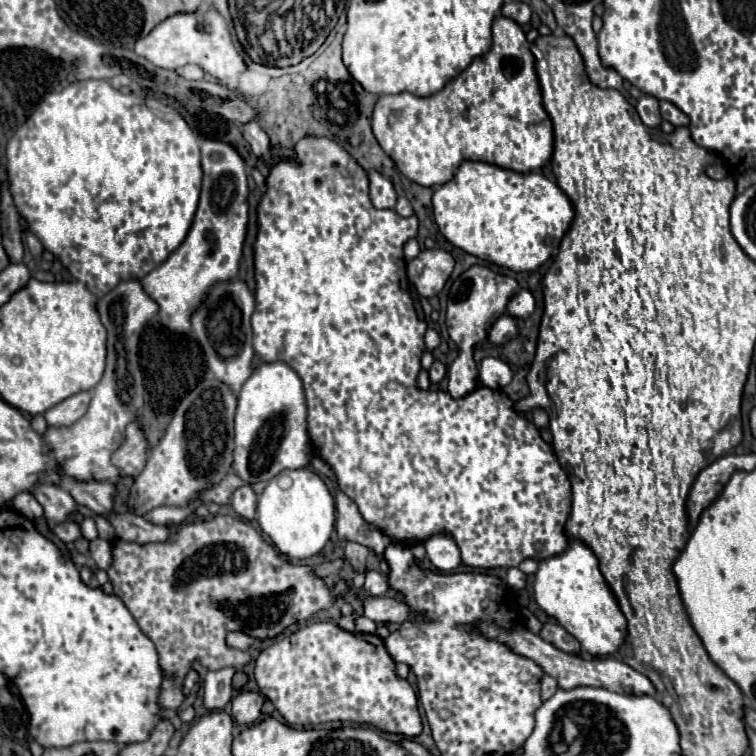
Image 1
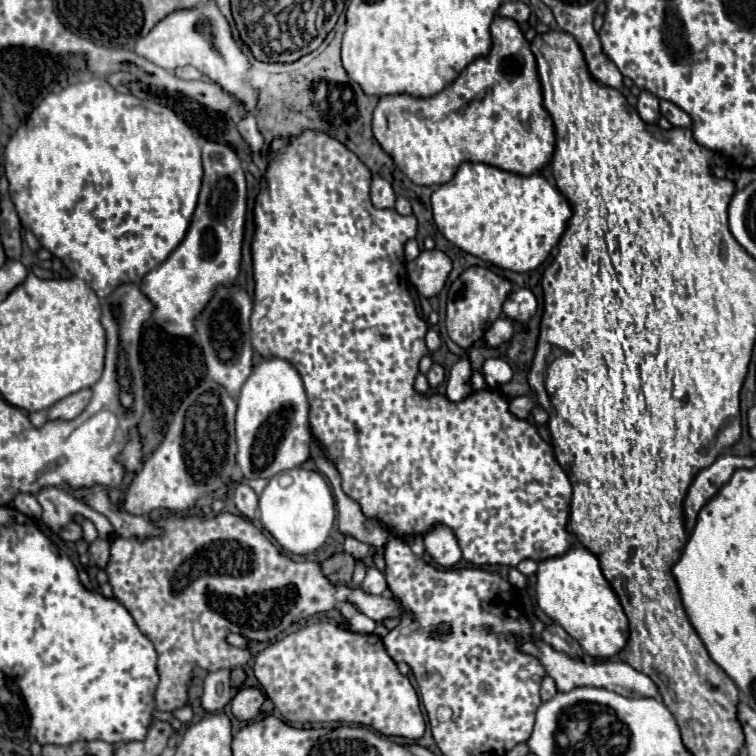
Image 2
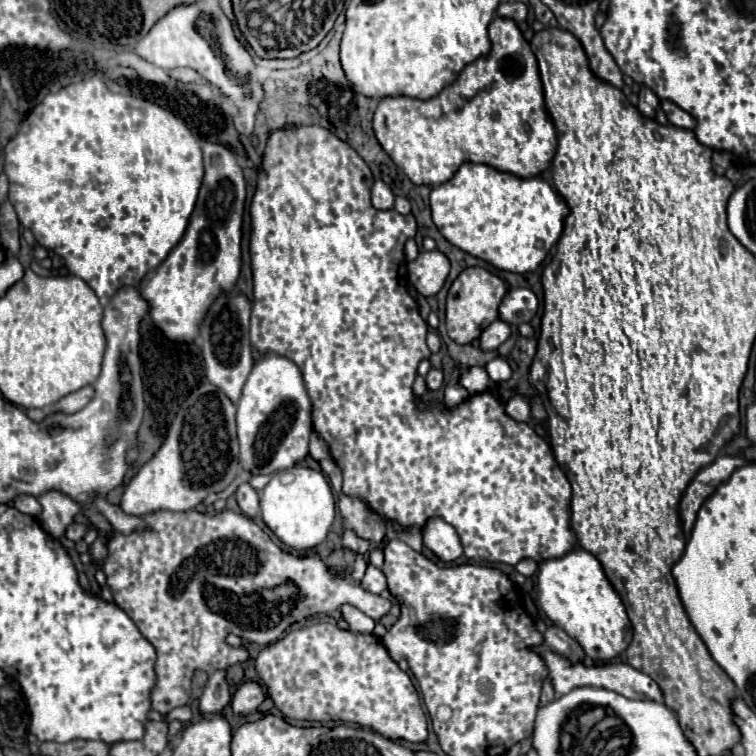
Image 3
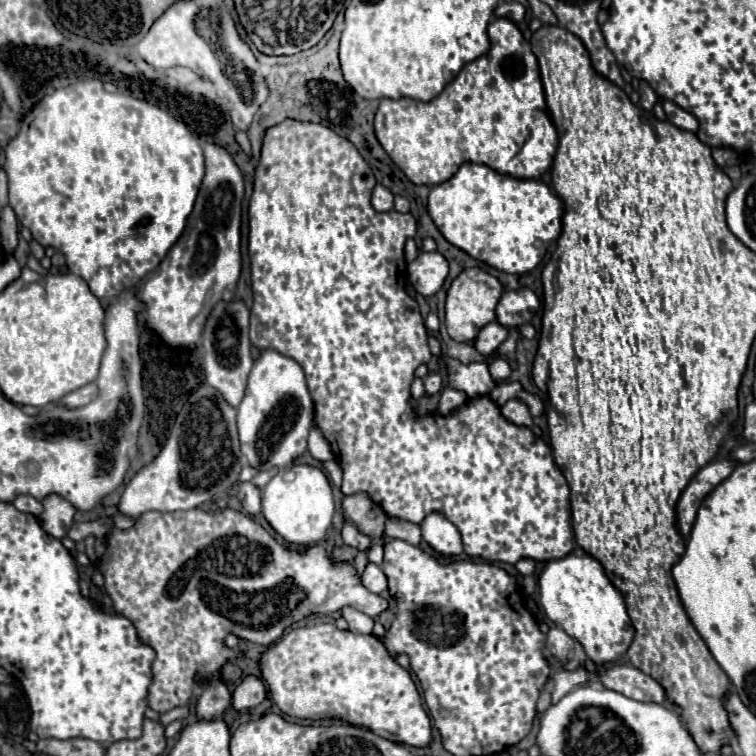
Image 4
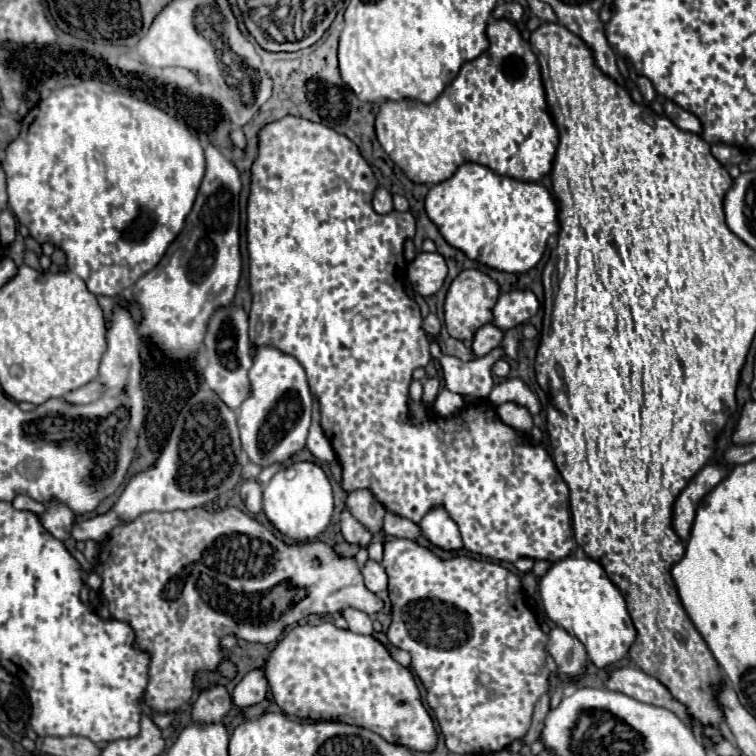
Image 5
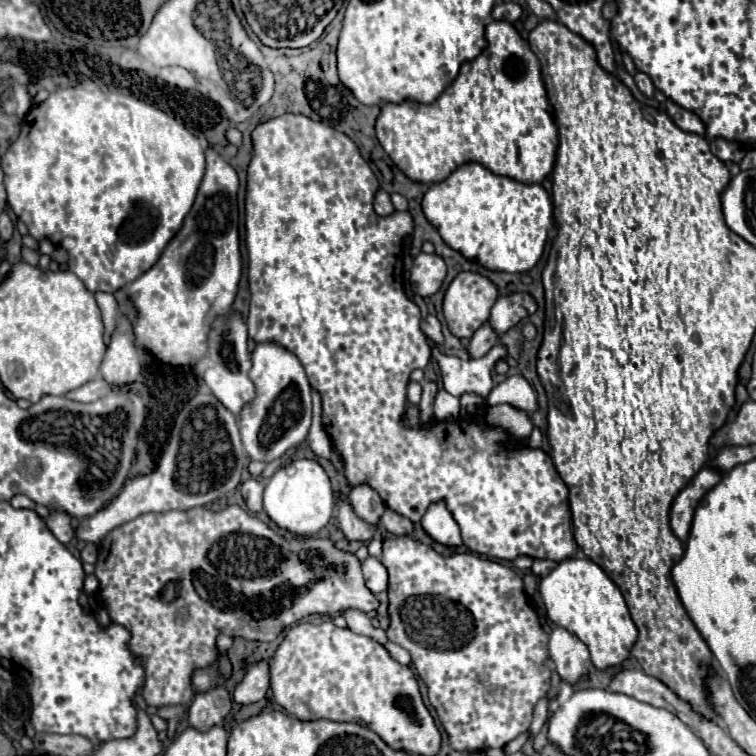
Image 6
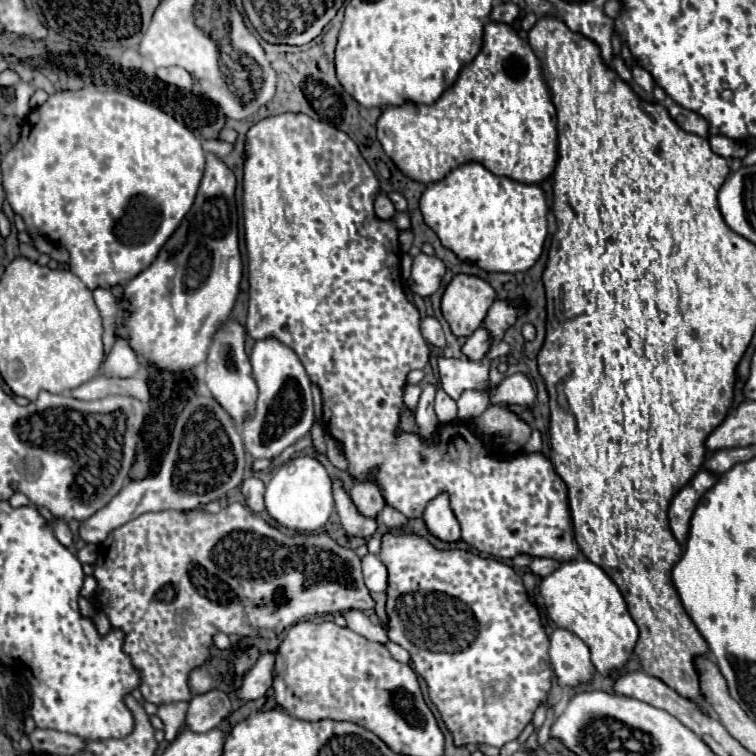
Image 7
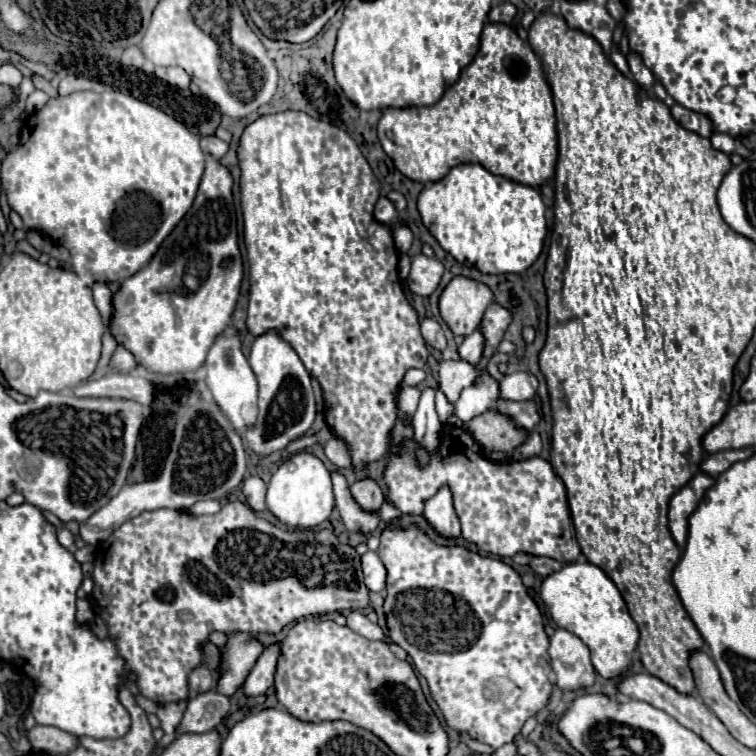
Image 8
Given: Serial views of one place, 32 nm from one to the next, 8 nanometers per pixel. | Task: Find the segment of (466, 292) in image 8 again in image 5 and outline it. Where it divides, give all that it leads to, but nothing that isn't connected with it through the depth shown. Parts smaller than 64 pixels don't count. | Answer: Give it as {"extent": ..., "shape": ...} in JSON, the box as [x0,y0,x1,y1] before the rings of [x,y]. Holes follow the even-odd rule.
{"extent":[446,268,500,340],"shape":[[[472,268],[472,270],[462,270],[454,282],[448,288],[446,302],[448,302],[448,334],[456,340],[472,340],[478,328],[484,324],[492,322],[492,308],[500,296],[500,286],[496,280],[492,280],[488,274]]]}

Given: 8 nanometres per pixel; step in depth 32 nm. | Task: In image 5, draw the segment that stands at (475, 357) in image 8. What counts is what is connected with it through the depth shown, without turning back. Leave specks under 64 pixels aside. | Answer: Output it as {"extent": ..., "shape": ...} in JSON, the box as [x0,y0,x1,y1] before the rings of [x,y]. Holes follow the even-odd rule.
{"extent":[472,324,504,356],"shape":[[[486,324],[484,328],[480,328],[480,332],[476,332],[474,342],[472,342],[472,350],[476,356],[486,356],[496,346],[500,346],[502,338],[504,338],[504,330],[500,330],[494,324]]]}

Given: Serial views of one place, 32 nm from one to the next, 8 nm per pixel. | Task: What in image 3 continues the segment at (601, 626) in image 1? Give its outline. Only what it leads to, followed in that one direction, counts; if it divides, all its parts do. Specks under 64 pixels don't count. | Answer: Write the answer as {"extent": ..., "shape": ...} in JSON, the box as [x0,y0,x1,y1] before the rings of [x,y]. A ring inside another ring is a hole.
{"extent":[536,548,632,660],"shape":[[[580,548],[570,550],[562,558],[540,562],[536,588],[540,609],[556,626],[564,628],[568,636],[576,638],[592,660],[612,660],[630,644],[632,628],[624,604],[590,552]]]}

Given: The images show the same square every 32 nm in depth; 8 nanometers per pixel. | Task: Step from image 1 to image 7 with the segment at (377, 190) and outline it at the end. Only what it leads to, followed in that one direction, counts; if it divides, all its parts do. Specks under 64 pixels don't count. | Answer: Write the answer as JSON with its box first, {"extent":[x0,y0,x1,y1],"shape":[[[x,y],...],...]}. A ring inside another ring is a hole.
{"extent":[374,192,396,220],"shape":[[[384,192],[378,194],[378,198],[376,198],[376,202],[374,202],[374,210],[376,210],[376,216],[380,216],[380,218],[384,218],[384,220],[386,220],[386,218],[392,218],[392,216],[396,214],[396,210],[394,210],[388,194],[384,194]]]}

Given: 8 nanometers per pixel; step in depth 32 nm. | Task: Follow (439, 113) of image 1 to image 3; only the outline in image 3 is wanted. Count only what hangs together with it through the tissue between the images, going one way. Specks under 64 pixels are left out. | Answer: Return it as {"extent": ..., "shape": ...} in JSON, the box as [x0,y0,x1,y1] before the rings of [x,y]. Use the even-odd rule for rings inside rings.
{"extent":[374,16,556,184],"shape":[[[496,16],[488,32],[492,50],[468,64],[440,94],[428,100],[388,96],[374,112],[376,140],[414,184],[444,184],[462,162],[488,164],[514,176],[538,176],[556,152],[556,130],[544,108],[530,44],[510,18]]]}

